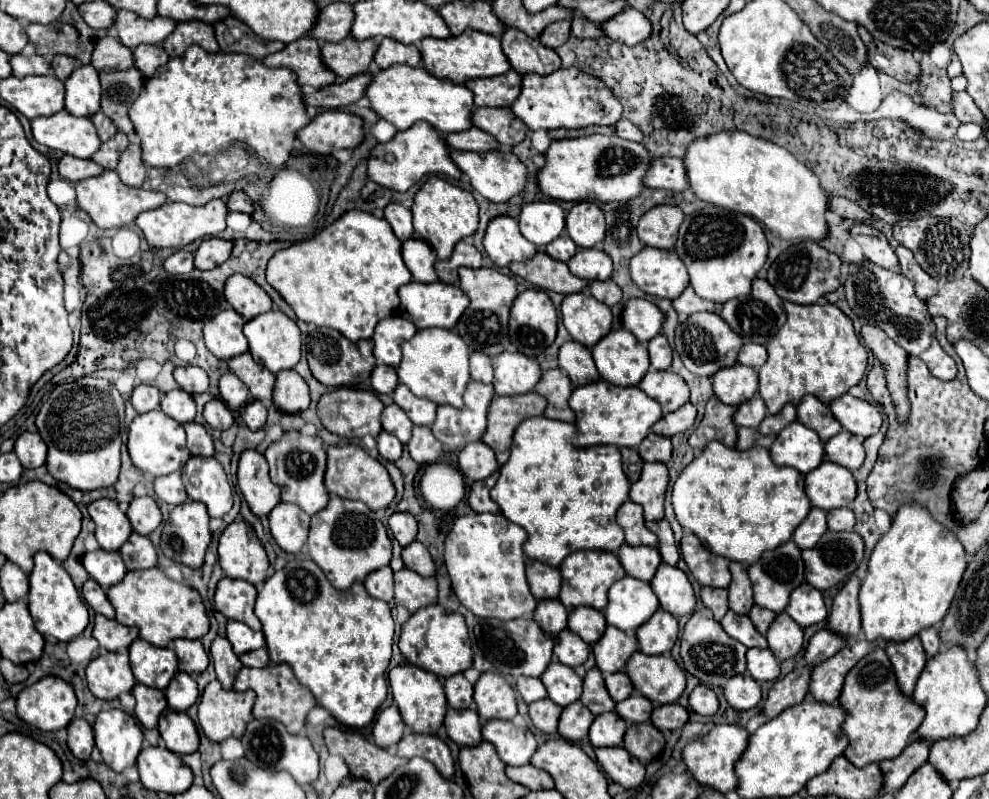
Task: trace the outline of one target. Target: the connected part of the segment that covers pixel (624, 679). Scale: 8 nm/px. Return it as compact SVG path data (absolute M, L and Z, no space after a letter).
M623 671L605 675L605 685L607 685L607 691L609 691L609 695L613 697L615 703L627 699L633 693L633 683Z

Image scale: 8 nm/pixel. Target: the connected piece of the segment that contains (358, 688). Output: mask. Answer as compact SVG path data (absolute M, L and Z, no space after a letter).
M293 559L281 571L275 571L258 592L255 615L259 617L265 633L271 663L289 663L295 677L305 685L341 725L349 729L367 727L381 703L387 697L385 671L391 659L391 645L395 625L391 607L385 601L367 595L363 583L353 583L347 591L337 591L311 559Z

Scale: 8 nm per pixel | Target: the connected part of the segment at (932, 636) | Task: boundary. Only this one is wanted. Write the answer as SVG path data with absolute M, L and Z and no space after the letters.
M929 627L929 629L921 631L919 639L921 639L921 643L923 643L923 649L925 649L925 653L927 653L927 659L933 659L933 657L941 651L941 641L939 641L937 629Z

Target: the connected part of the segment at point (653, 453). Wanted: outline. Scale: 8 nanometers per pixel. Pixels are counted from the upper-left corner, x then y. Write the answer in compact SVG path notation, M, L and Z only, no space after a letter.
M651 433L641 445L639 445L639 455L643 461L657 461L657 463L667 463L671 457L671 441L665 435Z

